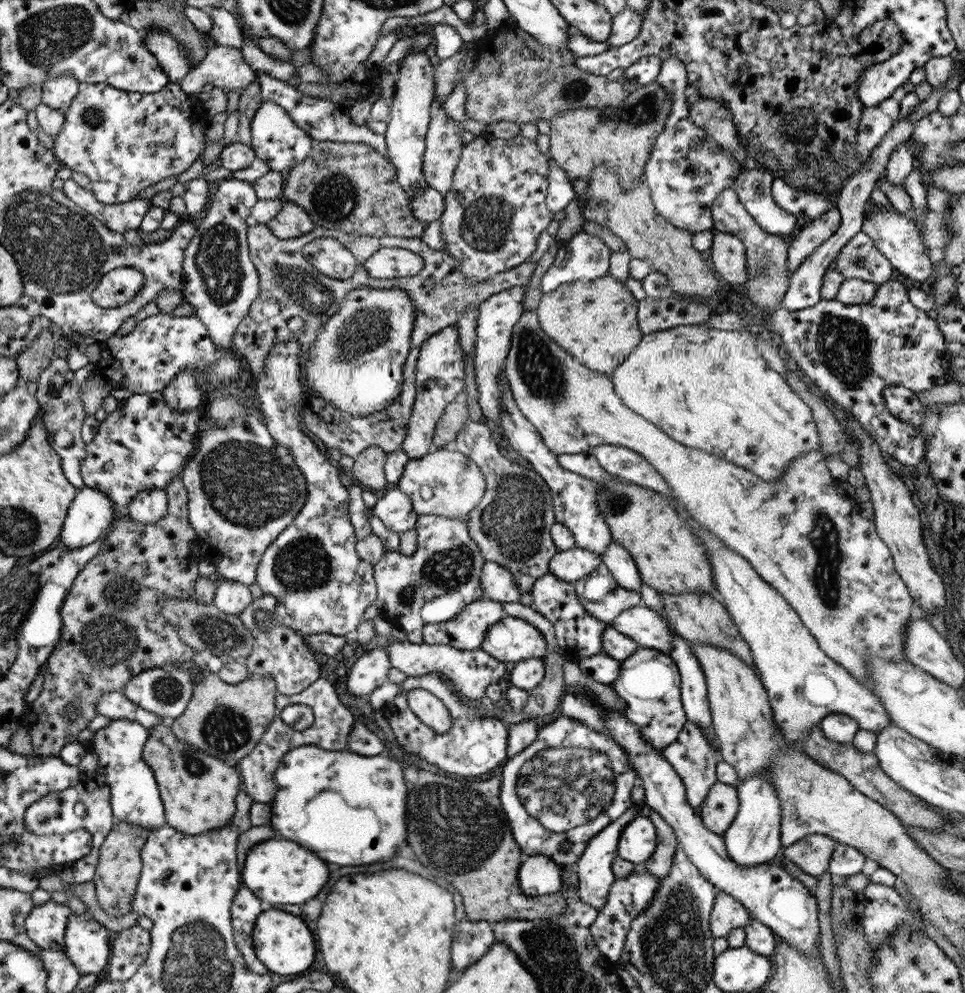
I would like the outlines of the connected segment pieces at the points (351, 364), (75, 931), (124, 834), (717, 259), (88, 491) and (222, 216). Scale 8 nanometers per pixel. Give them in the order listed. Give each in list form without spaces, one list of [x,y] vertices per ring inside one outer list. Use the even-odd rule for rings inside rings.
[[[368,285],[352,289],[340,304],[338,311],[320,327],[320,334],[314,339],[308,355],[299,363],[299,368],[304,370],[301,374],[304,396],[324,398],[350,416],[376,414],[392,404],[402,392],[403,366],[412,348],[411,334],[414,330],[416,307],[408,291],[400,287],[376,289]]]
[[[88,913],[73,914],[69,920],[63,952],[68,956],[76,971],[80,972],[80,975],[95,974],[98,976],[108,966],[108,954],[110,954],[108,932],[107,928],[100,926]]]
[[[116,821],[110,834],[107,835],[106,842],[102,844],[102,850],[99,852],[99,864],[92,882],[96,889],[98,905],[109,916],[121,918],[126,913],[131,913],[132,896],[136,892],[141,875],[141,850],[151,831],[146,827],[134,825],[134,823]]]
[[[714,229],[713,232],[715,234],[712,235],[710,252],[715,272],[720,279],[724,279],[731,284],[744,284],[748,280],[748,271],[746,271],[746,249],[743,241],[727,233],[717,232]]]
[[[88,487],[78,490],[64,523],[61,544],[76,548],[101,540],[115,515],[115,504],[107,494]]]
[[[230,177],[217,183],[206,217],[184,250],[183,296],[194,307],[193,315],[207,326],[216,347],[231,346],[238,325],[258,297],[260,278],[250,258],[246,223],[258,199],[253,183],[248,181]]]

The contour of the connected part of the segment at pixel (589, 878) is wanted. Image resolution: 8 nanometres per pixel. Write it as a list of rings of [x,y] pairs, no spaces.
[[[634,802],[634,805],[630,805],[624,814],[620,815],[616,820],[613,820],[606,828],[602,829],[596,836],[592,837],[592,840],[586,845],[584,853],[573,865],[579,880],[577,886],[577,892],[580,896],[580,900],[593,908],[600,911],[608,900],[609,890],[612,883],[616,881],[614,871],[612,870],[612,862],[614,858],[618,857],[618,842],[620,836],[622,836],[622,830],[638,816],[638,808]]]

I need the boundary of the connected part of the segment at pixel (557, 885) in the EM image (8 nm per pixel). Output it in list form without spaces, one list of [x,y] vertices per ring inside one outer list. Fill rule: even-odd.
[[[546,855],[526,856],[518,871],[518,880],[522,892],[529,897],[556,894],[560,892],[568,900],[568,894],[564,894],[564,879],[562,868],[566,865],[556,863]]]

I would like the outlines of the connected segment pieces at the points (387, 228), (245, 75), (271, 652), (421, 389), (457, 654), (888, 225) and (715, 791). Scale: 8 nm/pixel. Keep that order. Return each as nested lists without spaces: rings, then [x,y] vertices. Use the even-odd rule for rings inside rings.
[[[317,141],[310,158],[285,173],[282,197],[301,206],[317,228],[339,229],[348,234],[375,237],[421,238],[427,223],[416,219],[406,192],[396,182],[396,170],[372,145],[359,142]]]
[[[218,45],[207,52],[200,66],[190,70],[190,74],[179,81],[179,86],[184,93],[201,96],[206,84],[212,84],[229,94],[241,92],[257,81],[256,73],[244,62],[240,49]]]
[[[270,594],[262,595],[252,600],[244,611],[240,612],[240,620],[254,637],[254,650],[243,660],[246,668],[254,675],[271,675],[276,680],[277,694],[292,696],[300,694],[320,677],[322,663],[316,658],[313,651],[306,646],[302,634],[282,625],[269,622],[274,614],[277,600]]]
[[[457,325],[441,328],[429,336],[420,347],[416,363],[415,399],[408,420],[405,440],[401,450],[409,459],[422,459],[433,449],[433,437],[445,408],[462,392],[465,392],[466,364],[464,349],[460,345]]]
[[[395,642],[388,646],[390,664],[407,674],[407,676],[424,676],[424,674],[440,674],[455,692],[472,703],[477,703],[485,695],[484,690],[492,683],[499,683],[506,674],[506,664],[491,657],[488,652],[480,649],[461,651],[446,645],[429,645],[424,642]]]
[[[876,208],[874,214],[864,215],[865,224],[861,231],[866,233],[876,245],[876,248],[890,261],[892,267],[896,268],[906,278],[920,281],[930,280],[930,276],[934,274],[934,264],[930,260],[930,253],[924,247],[921,234],[904,214],[898,212],[890,212],[884,208]]]
[[[716,781],[702,804],[700,817],[702,823],[714,833],[723,836],[732,824],[739,808],[736,784],[724,784]]]

